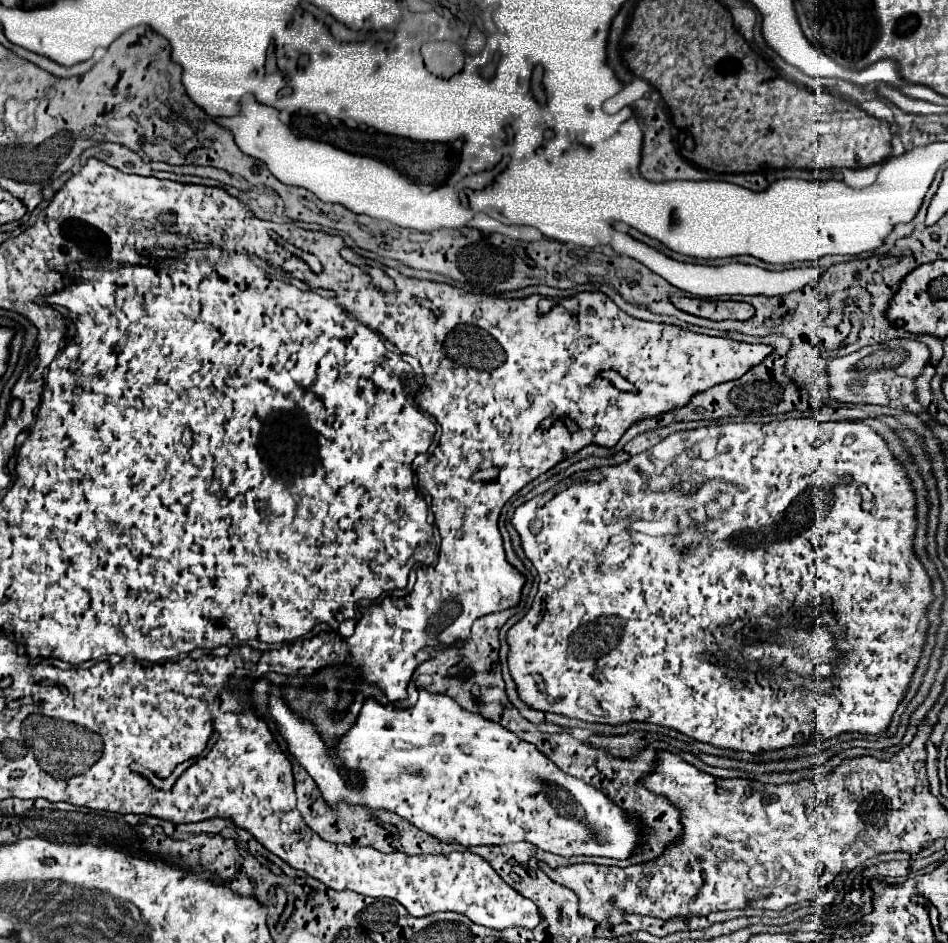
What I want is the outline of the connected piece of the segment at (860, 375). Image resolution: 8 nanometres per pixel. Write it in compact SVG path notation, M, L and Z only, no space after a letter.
M907 338L891 340L883 346L867 346L843 358L833 358L827 362L829 396L839 402L877 404L877 406L915 412L917 402L913 400L913 390L915 390L913 378L921 374L927 360L929 360L927 346Z

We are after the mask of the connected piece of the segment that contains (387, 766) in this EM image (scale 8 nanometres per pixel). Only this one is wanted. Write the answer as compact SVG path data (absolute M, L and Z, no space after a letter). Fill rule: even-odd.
M269 684L269 688L267 708L277 730L285 738L289 752L315 780L331 808L345 802L349 806L387 810L447 844L459 844L465 848L525 840L559 856L607 856L617 860L625 860L637 850L639 826L607 796L583 780L565 774L557 764L541 754L535 744L519 740L499 722L463 710L449 696L419 696L415 706L403 710L383 706L375 698L365 698L355 724L333 746L329 746L311 720L305 720L291 710L283 698L283 692L287 690L285 686ZM353 774L357 780L351 778Z

